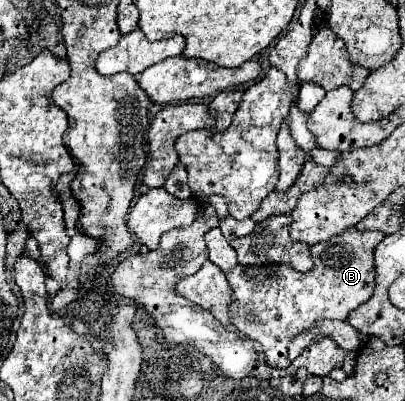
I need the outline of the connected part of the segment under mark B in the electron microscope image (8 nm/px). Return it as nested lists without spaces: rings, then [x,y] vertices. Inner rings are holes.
[[[355,228],[345,230],[343,234],[337,234],[335,238],[329,238],[327,242],[319,242],[311,246],[311,256],[313,256],[313,270],[311,272],[295,272],[291,266],[285,264],[271,264],[271,266],[235,266],[233,270],[227,272],[227,282],[233,288],[235,302],[231,304],[231,314],[233,314],[233,324],[251,340],[257,340],[263,350],[269,366],[275,368],[285,368],[289,366],[287,358],[287,346],[293,340],[293,336],[313,330],[317,322],[321,320],[347,320],[349,312],[367,302],[373,296],[373,286],[375,286],[375,260],[373,260],[373,250],[375,246],[383,240],[381,232],[359,232]],[[253,312],[257,316],[255,322],[247,320],[247,314]]]

